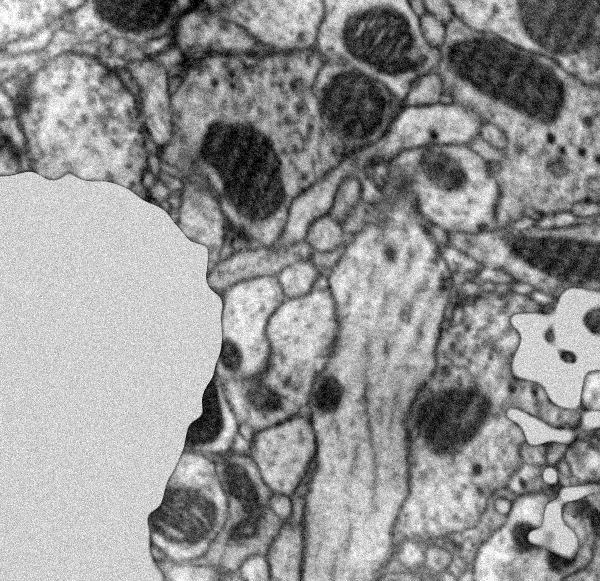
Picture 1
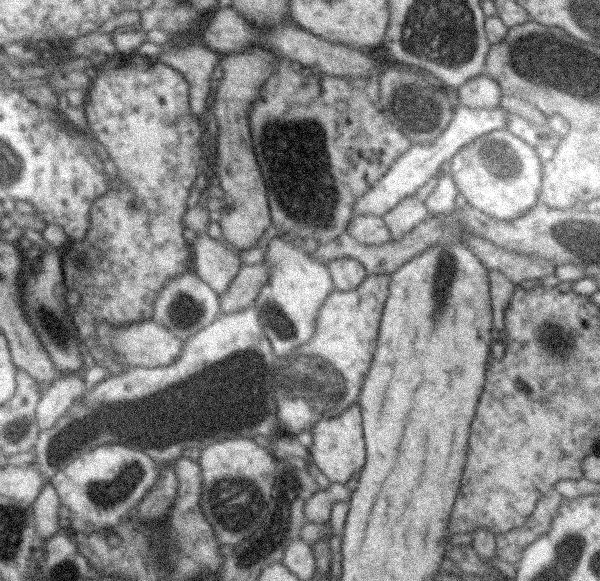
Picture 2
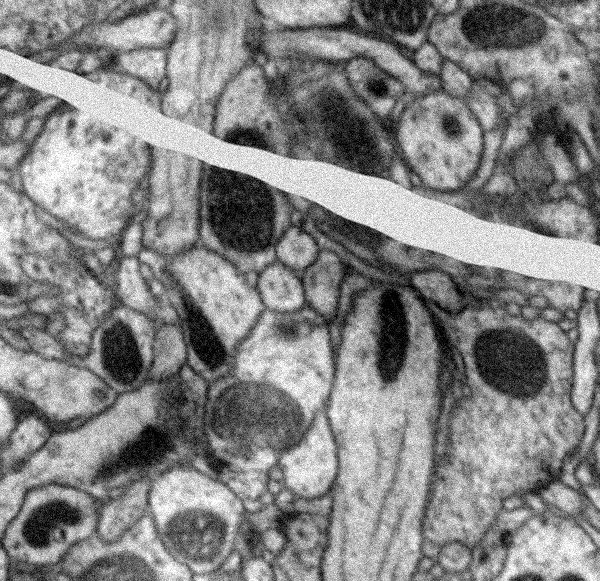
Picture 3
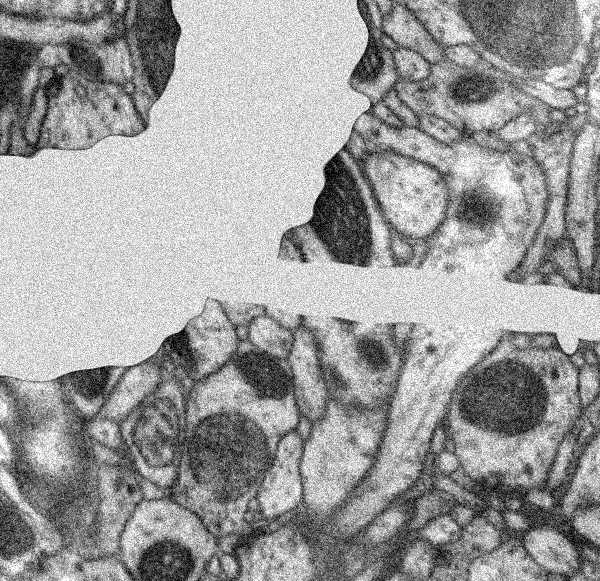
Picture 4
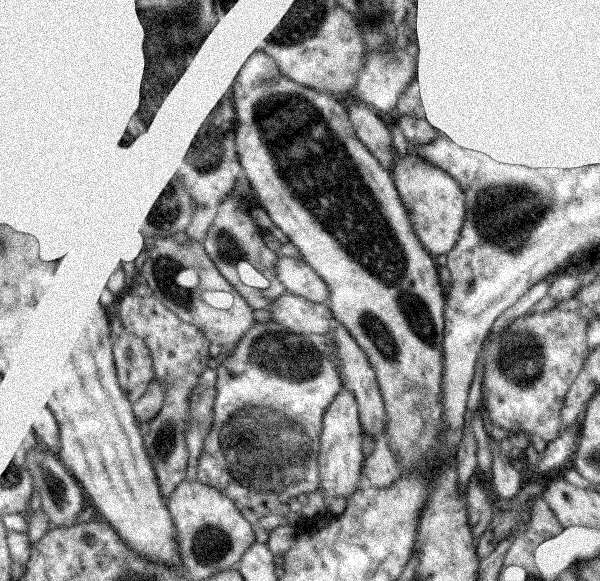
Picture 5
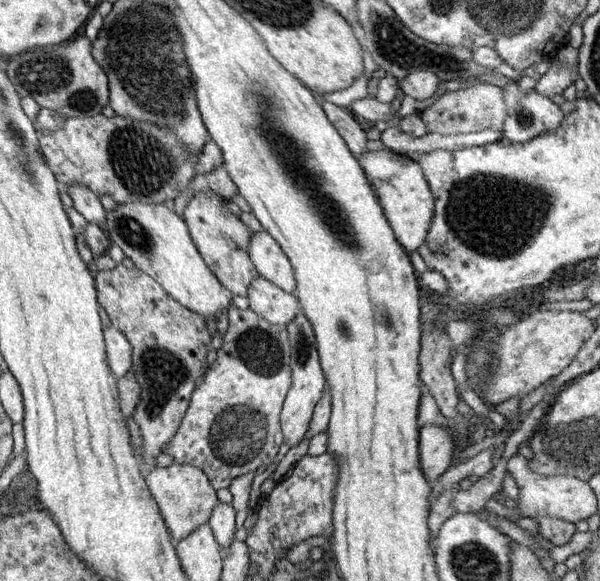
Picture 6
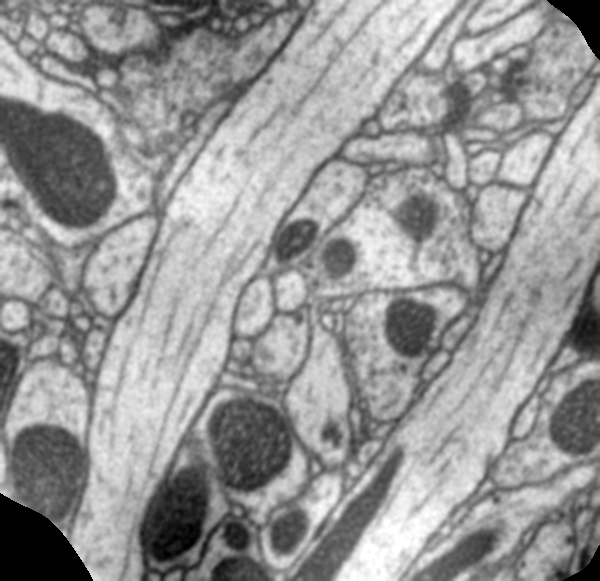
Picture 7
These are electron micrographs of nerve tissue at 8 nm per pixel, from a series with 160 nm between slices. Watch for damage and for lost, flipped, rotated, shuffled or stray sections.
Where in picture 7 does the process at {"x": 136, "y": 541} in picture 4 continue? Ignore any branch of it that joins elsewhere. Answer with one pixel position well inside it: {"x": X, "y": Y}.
{"x": 494, "y": 213}

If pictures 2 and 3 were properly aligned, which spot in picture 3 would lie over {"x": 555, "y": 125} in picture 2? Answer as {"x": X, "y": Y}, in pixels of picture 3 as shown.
{"x": 505, "y": 94}

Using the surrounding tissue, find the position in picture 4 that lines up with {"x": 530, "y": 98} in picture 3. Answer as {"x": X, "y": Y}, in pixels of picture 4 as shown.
{"x": 507, "y": 145}

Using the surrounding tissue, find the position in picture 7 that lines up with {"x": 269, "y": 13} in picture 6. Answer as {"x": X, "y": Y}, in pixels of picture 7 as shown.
{"x": 66, "y": 452}

